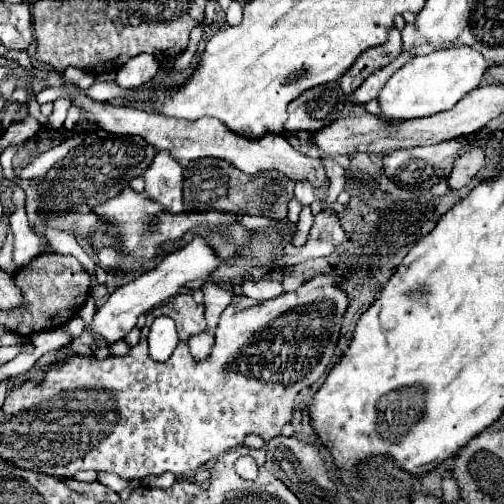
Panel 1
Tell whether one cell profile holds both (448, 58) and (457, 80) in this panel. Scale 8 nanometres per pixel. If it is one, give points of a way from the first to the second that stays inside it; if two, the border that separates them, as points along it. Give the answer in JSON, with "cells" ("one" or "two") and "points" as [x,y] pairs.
{"cells":"one","points":[[455,68]]}

